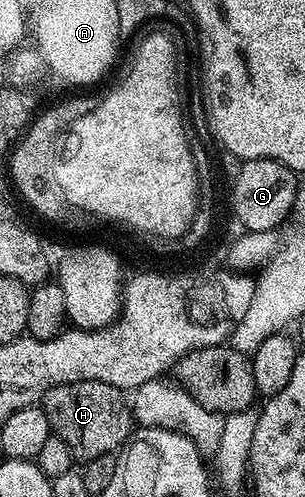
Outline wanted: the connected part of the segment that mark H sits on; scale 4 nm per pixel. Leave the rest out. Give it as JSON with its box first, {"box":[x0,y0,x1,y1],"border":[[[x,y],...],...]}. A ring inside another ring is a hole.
{"box":[41,381,133,461],"border":[[[77,381],[50,387],[41,400],[52,432],[69,445],[76,460],[86,461],[118,452],[133,430],[133,416],[120,388],[101,381]]]}

